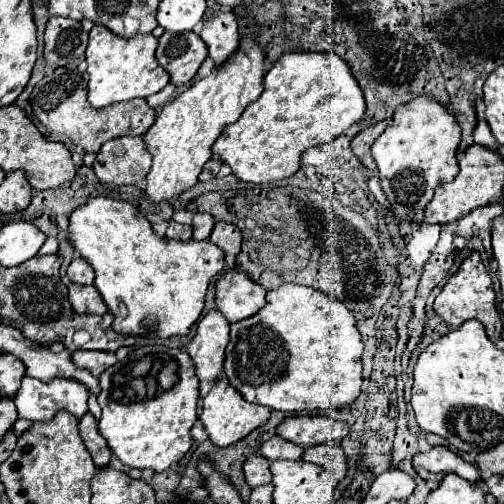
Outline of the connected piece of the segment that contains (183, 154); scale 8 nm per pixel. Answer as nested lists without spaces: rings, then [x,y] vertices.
[[[242,37],[240,49],[222,67],[216,67],[214,73],[196,81],[160,111],[156,123],[144,135],[144,145],[152,155],[152,167],[144,187],[146,201],[170,201],[198,183],[204,163],[212,157],[210,147],[222,135],[224,127],[236,123],[242,111],[262,95],[262,79],[264,53],[252,37]]]

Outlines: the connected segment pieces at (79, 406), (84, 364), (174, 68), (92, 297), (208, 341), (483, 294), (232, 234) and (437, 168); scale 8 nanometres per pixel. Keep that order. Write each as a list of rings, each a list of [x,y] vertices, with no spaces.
[[[24,375],[14,403],[20,417],[30,421],[46,421],[58,413],[58,409],[66,409],[76,417],[82,417],[82,413],[88,411],[88,397],[88,387],[76,379],[54,377],[46,383]]]
[[[74,351],[72,363],[80,369],[88,369],[94,377],[98,377],[104,369],[116,363],[116,355],[110,351]]]
[[[194,31],[164,33],[158,39],[156,59],[170,73],[170,83],[186,85],[196,73],[208,51],[204,41]]]
[[[70,283],[68,285],[68,301],[78,315],[104,315],[108,311],[106,303],[102,301],[98,289],[94,285],[90,287],[80,287]]]
[[[216,309],[208,311],[200,319],[196,327],[196,335],[184,345],[184,351],[194,361],[198,379],[214,381],[220,377],[224,349],[228,345],[228,331],[230,331],[230,323]]]
[[[472,251],[464,259],[464,263],[458,267],[458,271],[442,287],[442,291],[438,293],[438,297],[434,301],[434,311],[446,321],[448,327],[458,327],[466,319],[478,319],[484,325],[492,343],[496,343],[500,339],[502,321],[500,321],[500,315],[496,311],[496,295],[492,289],[492,281],[490,281],[490,277],[488,277],[482,261],[480,261],[478,251]]]
[[[216,223],[212,233],[210,233],[210,241],[214,245],[218,245],[228,259],[234,259],[236,253],[240,251],[240,243],[242,243],[242,235],[240,229],[236,225],[230,223]]]
[[[422,95],[396,109],[392,125],[388,125],[386,131],[374,141],[372,157],[378,165],[382,191],[390,201],[390,215],[398,225],[424,223],[426,205],[434,197],[434,189],[450,183],[458,173],[458,143],[458,123],[436,99]]]

